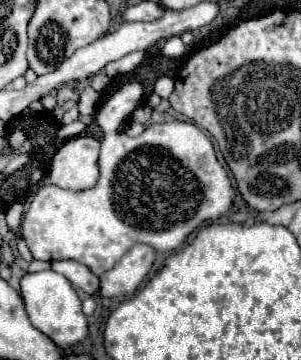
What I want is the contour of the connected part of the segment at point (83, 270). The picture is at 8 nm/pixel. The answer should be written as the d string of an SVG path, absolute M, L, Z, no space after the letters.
M53 261L51 269L65 275L65 279L69 279L75 289L83 289L89 295L99 291L99 277L77 261Z

